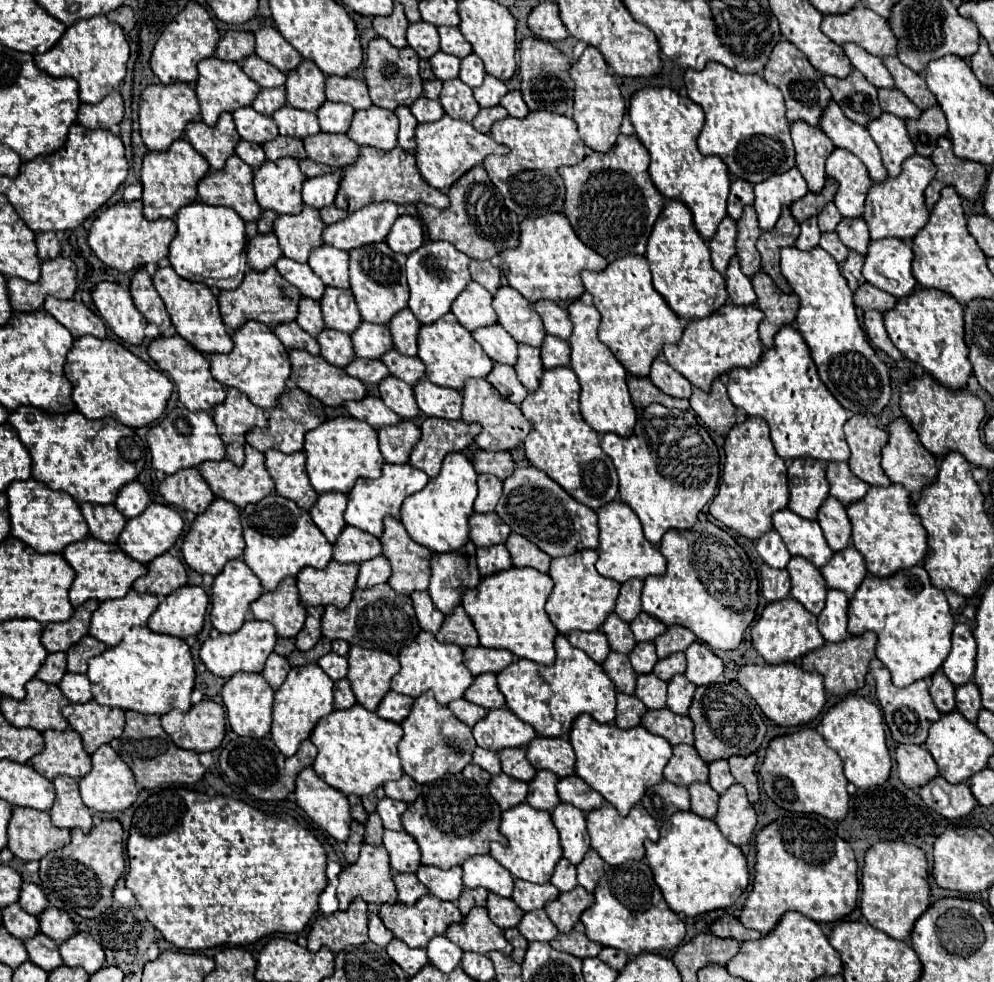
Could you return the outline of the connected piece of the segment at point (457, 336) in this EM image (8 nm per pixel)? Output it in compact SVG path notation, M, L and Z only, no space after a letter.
M452 313L444 315L436 323L422 325L418 335L418 359L426 367L426 377L442 387L462 389L468 377L486 377L492 369L492 359L484 355L482 347L472 339L470 331L464 329Z

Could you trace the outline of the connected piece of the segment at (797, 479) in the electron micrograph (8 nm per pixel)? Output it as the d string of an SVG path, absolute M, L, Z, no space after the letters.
M794 459L788 465L790 503L788 509L806 519L816 519L816 511L828 497L824 465L816 459Z

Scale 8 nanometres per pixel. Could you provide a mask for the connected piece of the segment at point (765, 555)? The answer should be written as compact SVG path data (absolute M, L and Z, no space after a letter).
M770 529L768 533L764 533L762 537L758 537L756 541L756 551L758 555L764 559L764 563L768 563L770 567L776 567L776 569L784 569L790 561L790 555L788 555L788 549L784 547L780 535Z

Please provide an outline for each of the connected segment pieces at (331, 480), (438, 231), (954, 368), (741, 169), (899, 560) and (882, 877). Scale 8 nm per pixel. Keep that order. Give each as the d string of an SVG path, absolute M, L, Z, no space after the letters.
M336 417L308 431L308 435L304 437L304 453L306 453L306 471L310 477L310 485L316 489L316 493L328 493L328 491L348 493L358 477L366 479L380 477L384 465L384 457L380 455L378 449L376 429L352 417Z
M482 165L468 171L464 179L458 179L446 195L450 199L448 209L436 209L416 203L420 219L424 221L432 241L450 241L456 249L474 259L492 259L502 249L518 245L518 215L504 207L500 191L496 191L496 185L488 179Z
M916 289L908 297L898 297L896 307L884 313L890 341L908 357L920 363L944 387L960 389L972 375L968 347L964 343L964 311L952 295L938 289Z
M716 61L706 63L702 71L688 69L684 73L684 83L688 97L706 113L706 123L698 137L700 153L718 155L734 177L754 185L794 167L790 123L786 121L784 99L778 87L772 87L760 75L740 75Z
M898 483L888 487L870 487L868 495L848 507L848 517L852 523L852 543L864 555L866 567L876 577L888 577L900 569L908 569L924 559L926 529L920 523L920 517L912 509L912 493Z
M878 841L874 843L864 857L862 869L862 893L860 909L866 921L888 933L894 939L908 939L914 921L930 905L930 885L926 855L922 849L912 847L904 841Z

